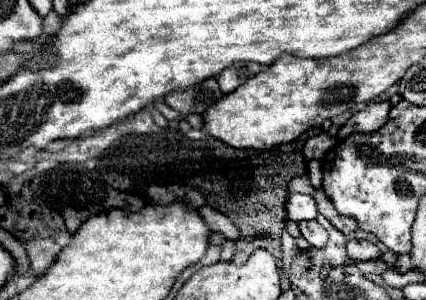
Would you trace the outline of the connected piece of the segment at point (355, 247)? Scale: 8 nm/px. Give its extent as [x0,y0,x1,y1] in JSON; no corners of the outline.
[347,239,381,263]

